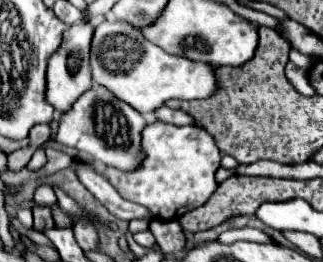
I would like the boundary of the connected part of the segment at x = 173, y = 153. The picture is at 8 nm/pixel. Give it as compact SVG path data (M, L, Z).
M151 122L143 128L141 150L145 154L137 170L109 170L103 168L105 178L131 202L139 202L151 210L157 220L175 220L185 212L195 210L207 202L215 192L215 170L221 162L221 152L215 146L211 134L199 126L173 126L167 122Z

